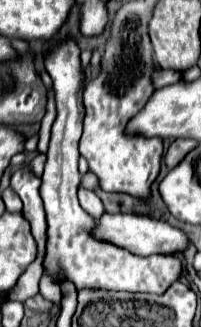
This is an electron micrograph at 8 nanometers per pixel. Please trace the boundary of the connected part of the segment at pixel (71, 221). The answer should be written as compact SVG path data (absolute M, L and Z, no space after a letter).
M74 39L64 41L56 49L46 55L46 71L54 81L56 93L56 107L58 117L52 125L52 139L48 149L48 161L42 175L40 195L44 199L46 221L48 221L48 241L46 241L46 255L44 255L44 271L60 283L68 279L76 285L78 291L82 289L106 289L106 291L146 291L146 293L164 293L174 281L182 275L182 261L174 255L152 255L140 257L122 249L114 243L100 241L94 237L96 219L90 217L76 195L80 183L78 171L78 141L82 135L82 119L84 119L84 105L80 101L82 93L82 69L80 69L80 49Z

